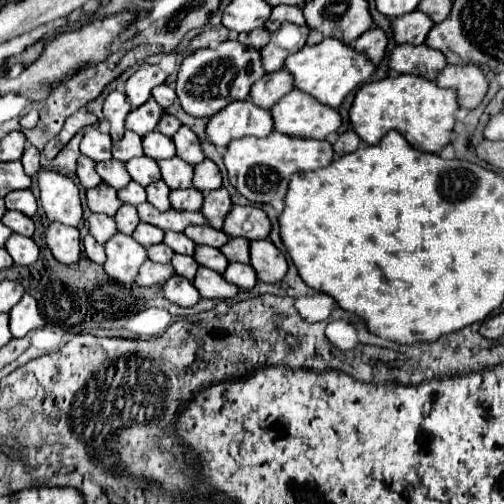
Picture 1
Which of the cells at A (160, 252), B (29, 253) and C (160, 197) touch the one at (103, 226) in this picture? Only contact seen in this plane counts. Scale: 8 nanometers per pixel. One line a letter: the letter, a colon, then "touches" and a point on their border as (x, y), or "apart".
A: apart
B: apart
C: apart

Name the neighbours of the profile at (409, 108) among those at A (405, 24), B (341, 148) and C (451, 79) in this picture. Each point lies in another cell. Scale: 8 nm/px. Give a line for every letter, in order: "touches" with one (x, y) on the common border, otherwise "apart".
A: apart
B: touches (357, 136)
C: touches (449, 89)

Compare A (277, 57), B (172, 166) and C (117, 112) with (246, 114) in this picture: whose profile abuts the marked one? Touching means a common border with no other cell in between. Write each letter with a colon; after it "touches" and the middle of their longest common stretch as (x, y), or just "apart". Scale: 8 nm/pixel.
A: apart
B: apart
C: apart

